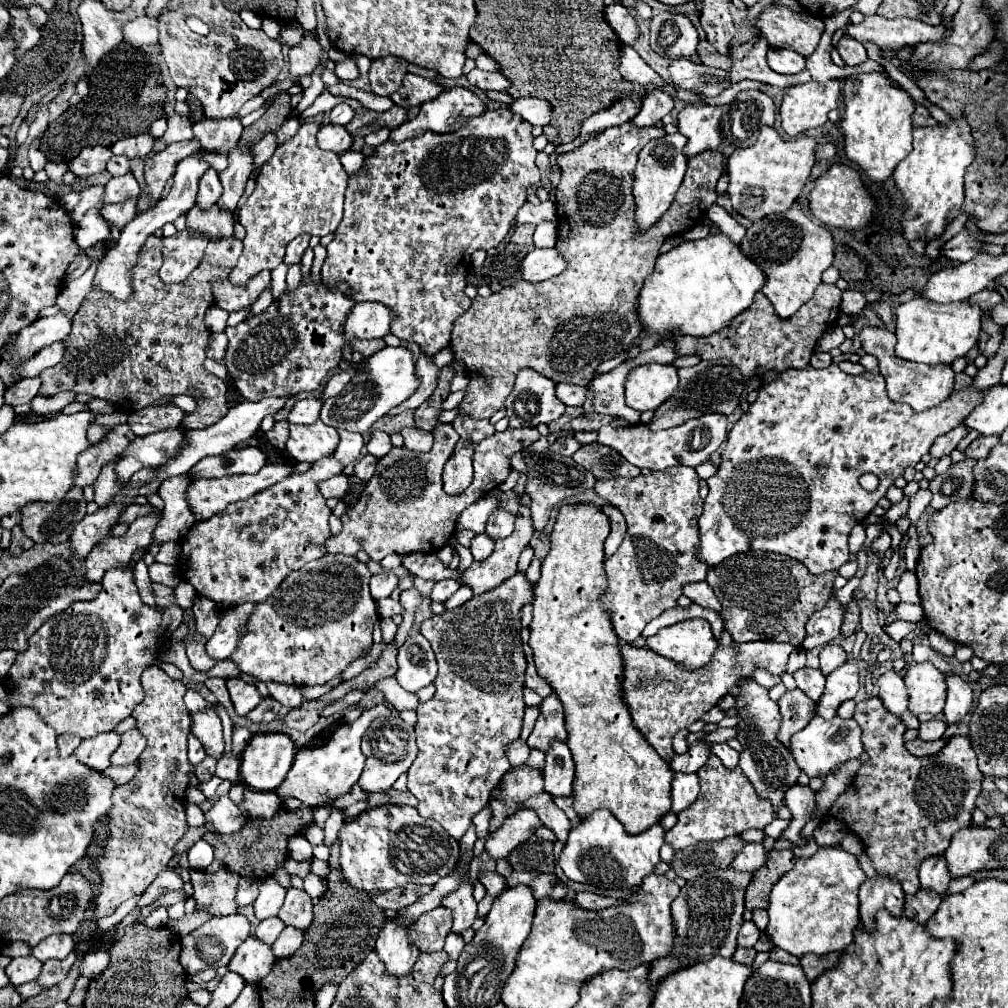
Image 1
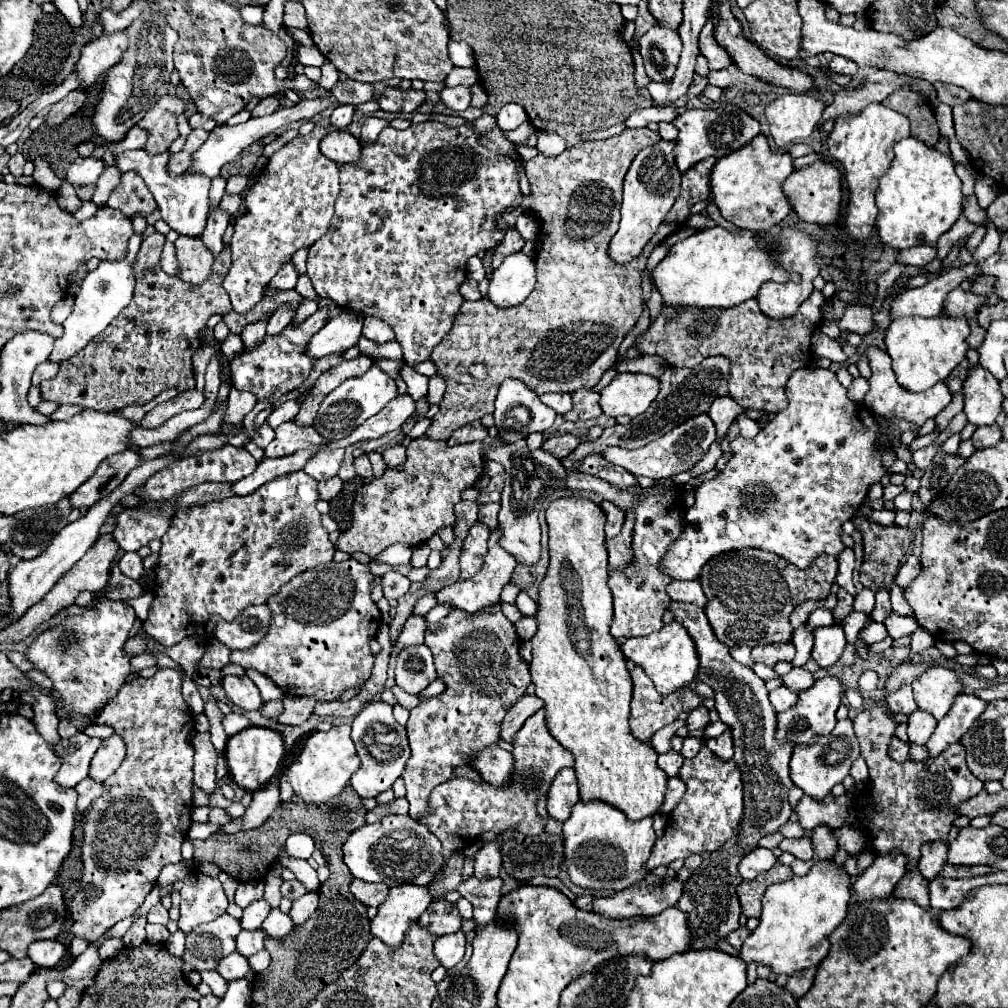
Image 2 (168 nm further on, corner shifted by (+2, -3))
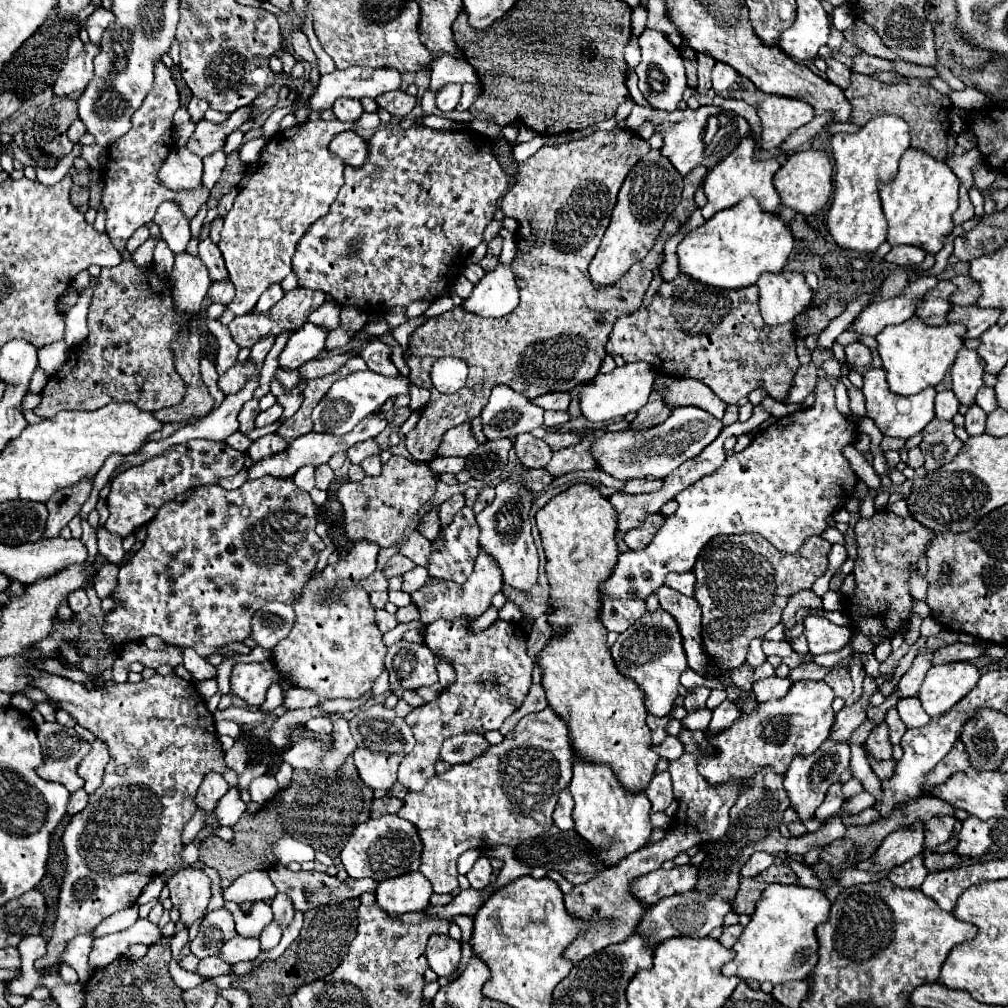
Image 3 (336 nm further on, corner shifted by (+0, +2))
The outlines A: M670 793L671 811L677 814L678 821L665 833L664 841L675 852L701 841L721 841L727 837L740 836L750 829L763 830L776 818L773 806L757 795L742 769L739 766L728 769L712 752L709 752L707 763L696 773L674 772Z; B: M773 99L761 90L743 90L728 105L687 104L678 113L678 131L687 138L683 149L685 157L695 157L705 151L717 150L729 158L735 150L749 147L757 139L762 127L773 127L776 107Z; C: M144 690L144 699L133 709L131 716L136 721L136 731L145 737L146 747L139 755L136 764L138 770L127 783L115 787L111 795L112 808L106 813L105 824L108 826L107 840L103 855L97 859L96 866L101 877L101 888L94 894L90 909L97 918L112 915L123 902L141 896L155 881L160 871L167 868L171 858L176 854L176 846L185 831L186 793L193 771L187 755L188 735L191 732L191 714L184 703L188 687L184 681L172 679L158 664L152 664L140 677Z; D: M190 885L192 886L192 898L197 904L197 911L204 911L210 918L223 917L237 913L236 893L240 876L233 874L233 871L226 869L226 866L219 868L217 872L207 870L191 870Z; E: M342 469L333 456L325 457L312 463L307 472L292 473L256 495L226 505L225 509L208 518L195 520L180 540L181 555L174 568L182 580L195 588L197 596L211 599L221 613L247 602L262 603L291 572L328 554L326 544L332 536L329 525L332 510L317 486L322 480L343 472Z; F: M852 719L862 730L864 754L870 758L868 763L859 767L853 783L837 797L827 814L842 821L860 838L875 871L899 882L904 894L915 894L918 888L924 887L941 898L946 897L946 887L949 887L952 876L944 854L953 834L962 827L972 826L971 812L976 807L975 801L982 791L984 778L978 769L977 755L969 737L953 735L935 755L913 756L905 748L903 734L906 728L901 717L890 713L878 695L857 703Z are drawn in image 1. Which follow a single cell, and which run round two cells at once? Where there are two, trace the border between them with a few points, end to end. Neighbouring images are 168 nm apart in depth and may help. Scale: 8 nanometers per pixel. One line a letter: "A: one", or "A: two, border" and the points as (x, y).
A: two, border (696, 773), (699, 783), (697, 796), (691, 804), (683, 808), (678, 814)
B: one
C: one
D: one
E: one
F: two, border (943, 855), (934, 854), (927, 856), (920, 863), (917, 876), (921, 886)

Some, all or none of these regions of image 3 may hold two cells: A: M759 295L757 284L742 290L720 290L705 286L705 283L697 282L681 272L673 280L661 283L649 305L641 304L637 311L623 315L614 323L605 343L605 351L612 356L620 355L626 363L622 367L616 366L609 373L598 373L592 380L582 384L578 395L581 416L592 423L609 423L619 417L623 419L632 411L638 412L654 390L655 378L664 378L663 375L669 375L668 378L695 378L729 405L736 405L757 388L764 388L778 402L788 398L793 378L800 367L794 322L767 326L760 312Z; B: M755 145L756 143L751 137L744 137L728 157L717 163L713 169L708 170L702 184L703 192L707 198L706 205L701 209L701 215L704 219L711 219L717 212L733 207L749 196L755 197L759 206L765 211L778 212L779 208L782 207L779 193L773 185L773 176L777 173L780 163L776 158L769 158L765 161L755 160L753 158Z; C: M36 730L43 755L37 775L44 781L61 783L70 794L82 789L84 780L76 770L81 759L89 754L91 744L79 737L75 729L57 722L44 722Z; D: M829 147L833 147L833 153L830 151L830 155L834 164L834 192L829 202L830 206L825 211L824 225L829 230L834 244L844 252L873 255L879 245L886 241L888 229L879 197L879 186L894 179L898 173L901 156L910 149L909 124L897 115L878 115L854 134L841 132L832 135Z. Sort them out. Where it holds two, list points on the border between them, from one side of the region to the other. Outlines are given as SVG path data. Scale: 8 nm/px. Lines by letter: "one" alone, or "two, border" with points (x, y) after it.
A: two, border (626, 362), (644, 361), (657, 376)
B: one
C: one
D: one

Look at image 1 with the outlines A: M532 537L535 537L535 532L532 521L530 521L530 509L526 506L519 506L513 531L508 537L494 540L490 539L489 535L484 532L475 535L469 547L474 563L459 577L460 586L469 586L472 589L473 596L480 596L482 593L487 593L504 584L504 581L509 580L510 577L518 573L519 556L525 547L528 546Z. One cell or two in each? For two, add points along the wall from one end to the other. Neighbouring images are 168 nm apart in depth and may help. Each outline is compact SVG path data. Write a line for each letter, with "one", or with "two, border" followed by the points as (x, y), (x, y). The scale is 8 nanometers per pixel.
A: two, border (495, 540), (492, 551), (485, 558), (474, 561)

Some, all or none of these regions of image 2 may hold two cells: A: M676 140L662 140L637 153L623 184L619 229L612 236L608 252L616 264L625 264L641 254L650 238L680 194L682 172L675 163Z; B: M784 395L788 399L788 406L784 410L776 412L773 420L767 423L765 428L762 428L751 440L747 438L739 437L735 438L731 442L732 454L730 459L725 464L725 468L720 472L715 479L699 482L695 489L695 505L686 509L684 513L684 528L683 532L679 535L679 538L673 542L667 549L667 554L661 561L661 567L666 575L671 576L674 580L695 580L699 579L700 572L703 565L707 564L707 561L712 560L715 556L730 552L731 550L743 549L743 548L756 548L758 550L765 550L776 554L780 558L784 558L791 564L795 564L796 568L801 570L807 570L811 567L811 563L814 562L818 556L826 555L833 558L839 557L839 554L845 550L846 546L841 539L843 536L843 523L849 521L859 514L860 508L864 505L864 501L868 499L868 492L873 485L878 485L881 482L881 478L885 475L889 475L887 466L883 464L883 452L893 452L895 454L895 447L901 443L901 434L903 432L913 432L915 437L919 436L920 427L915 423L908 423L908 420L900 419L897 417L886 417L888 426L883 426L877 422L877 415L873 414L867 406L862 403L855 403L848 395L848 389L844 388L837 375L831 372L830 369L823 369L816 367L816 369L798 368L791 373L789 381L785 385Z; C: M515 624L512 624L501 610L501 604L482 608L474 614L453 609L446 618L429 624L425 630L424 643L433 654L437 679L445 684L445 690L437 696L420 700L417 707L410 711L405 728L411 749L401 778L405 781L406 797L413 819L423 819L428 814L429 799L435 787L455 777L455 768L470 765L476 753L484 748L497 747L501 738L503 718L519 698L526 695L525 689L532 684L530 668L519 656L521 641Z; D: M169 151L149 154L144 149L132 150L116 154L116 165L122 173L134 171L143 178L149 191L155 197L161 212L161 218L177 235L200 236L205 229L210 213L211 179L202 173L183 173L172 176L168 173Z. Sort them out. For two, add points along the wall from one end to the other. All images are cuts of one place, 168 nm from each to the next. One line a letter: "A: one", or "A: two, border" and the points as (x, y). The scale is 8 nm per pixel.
A: one
B: one
C: one
D: one

